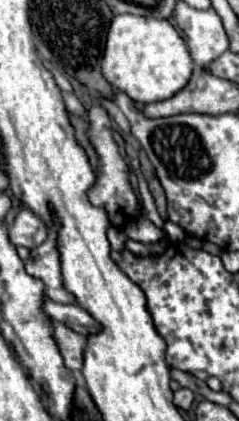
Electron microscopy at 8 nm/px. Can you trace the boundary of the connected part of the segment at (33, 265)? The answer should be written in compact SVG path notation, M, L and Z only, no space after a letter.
M53 225L49 228L47 240L41 246L31 250L31 258L25 262L25 268L31 276L45 282L47 298L61 302L61 304L71 304L71 302L77 302L77 300L63 286L61 258L59 258L59 250L57 249L57 226Z

